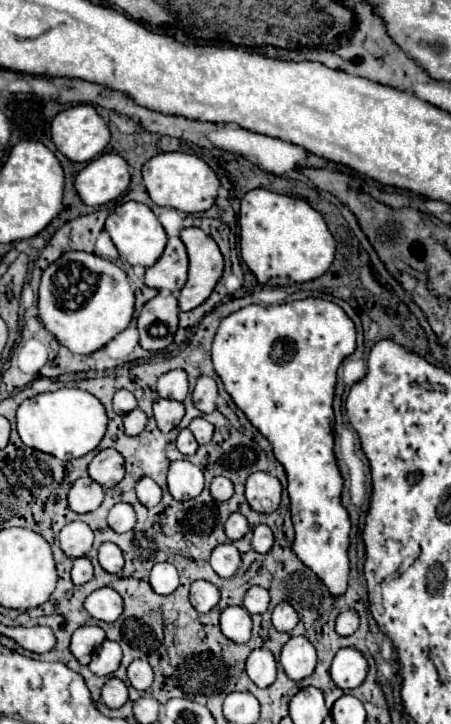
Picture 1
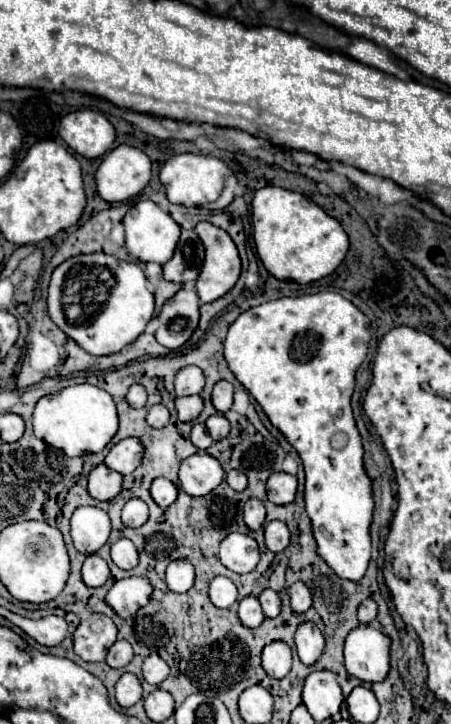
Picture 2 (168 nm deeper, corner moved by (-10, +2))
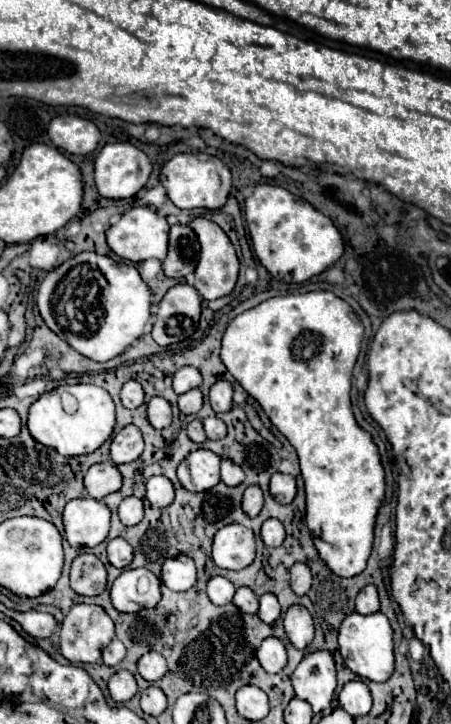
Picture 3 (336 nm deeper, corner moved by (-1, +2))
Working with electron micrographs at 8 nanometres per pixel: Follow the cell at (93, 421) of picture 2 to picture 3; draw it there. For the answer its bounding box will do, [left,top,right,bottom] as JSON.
[28,385,114,457]

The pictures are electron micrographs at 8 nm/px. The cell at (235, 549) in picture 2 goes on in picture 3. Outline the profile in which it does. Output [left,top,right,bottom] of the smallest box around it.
[212,525,254,569]

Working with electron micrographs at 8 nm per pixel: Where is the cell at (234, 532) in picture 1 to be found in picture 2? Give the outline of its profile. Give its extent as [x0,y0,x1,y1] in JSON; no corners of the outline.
[245,497,265,531]

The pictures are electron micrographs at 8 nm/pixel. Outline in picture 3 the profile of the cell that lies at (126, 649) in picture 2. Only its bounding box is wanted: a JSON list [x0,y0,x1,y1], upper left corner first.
[102,639,126,665]

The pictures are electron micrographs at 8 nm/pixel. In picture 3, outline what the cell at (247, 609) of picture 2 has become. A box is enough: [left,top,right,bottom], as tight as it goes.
[232,587,258,615]

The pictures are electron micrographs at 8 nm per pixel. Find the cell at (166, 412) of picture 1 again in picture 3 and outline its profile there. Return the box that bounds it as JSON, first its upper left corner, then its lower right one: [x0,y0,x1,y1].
[178,389,202,415]

